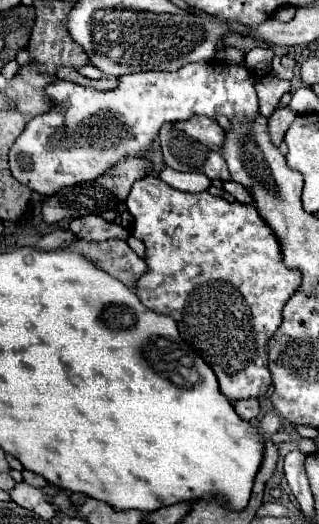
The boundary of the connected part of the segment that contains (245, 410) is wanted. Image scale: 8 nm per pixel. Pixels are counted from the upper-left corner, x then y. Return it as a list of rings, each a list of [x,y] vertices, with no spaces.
[[[242,399],[242,401],[236,401],[234,403],[234,409],[236,413],[246,419],[246,421],[256,421],[258,413],[260,413],[260,405],[258,405],[258,399]]]

